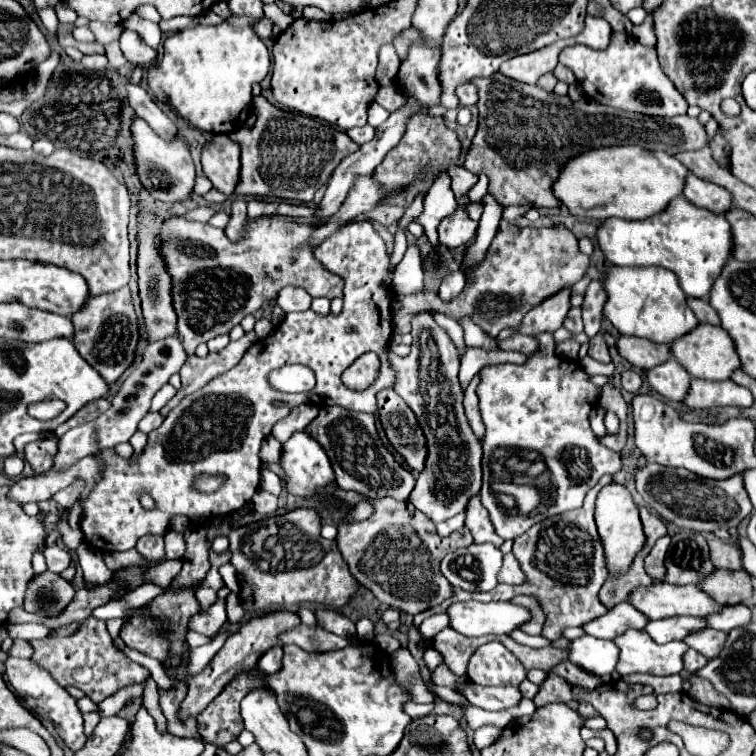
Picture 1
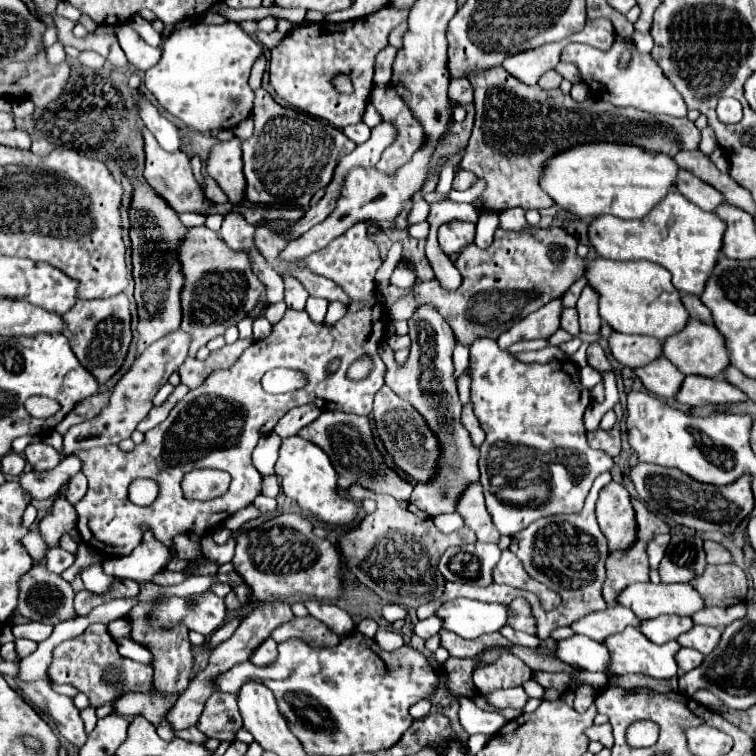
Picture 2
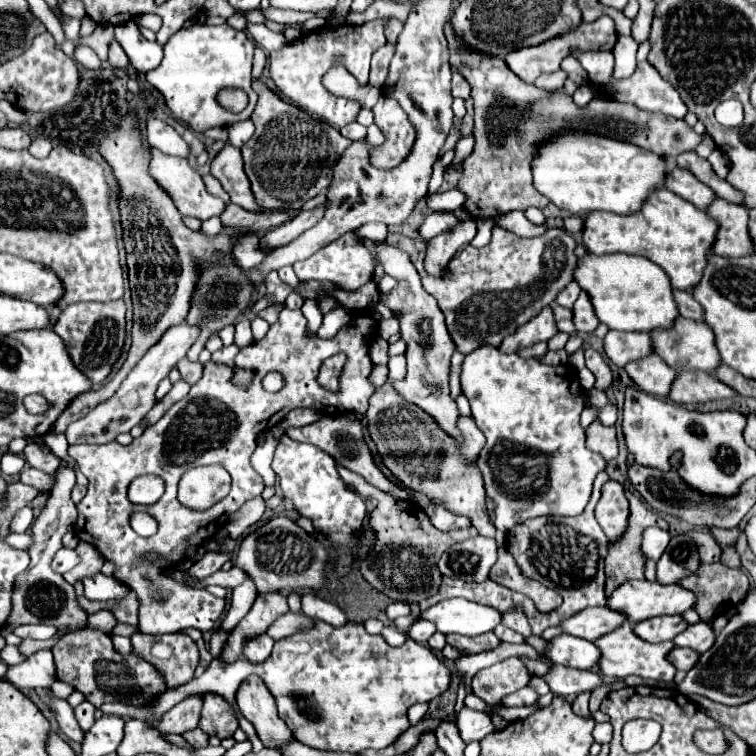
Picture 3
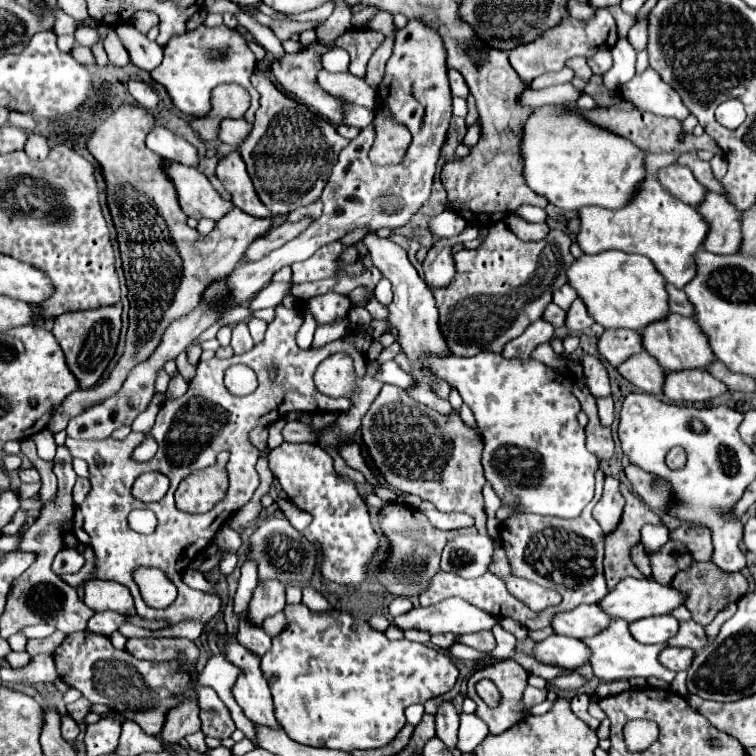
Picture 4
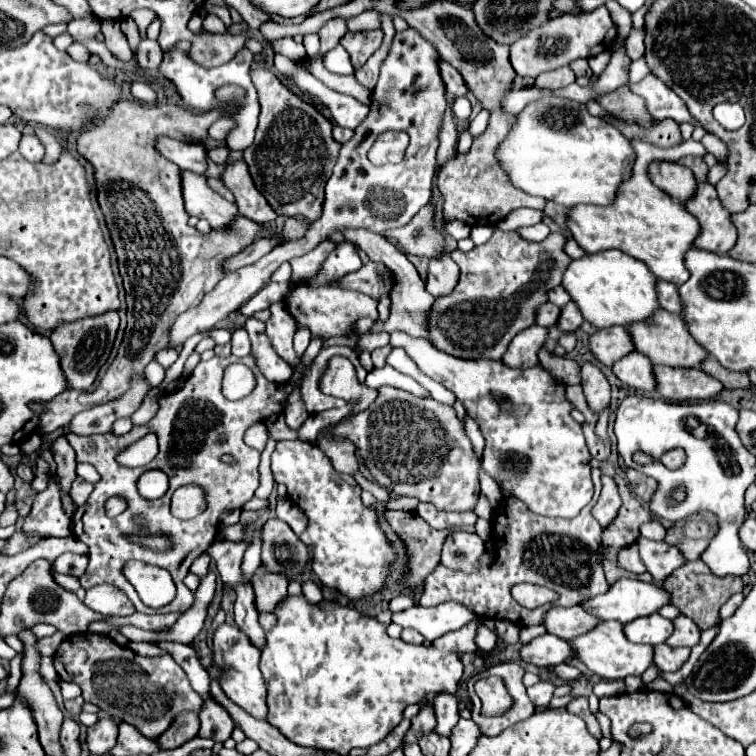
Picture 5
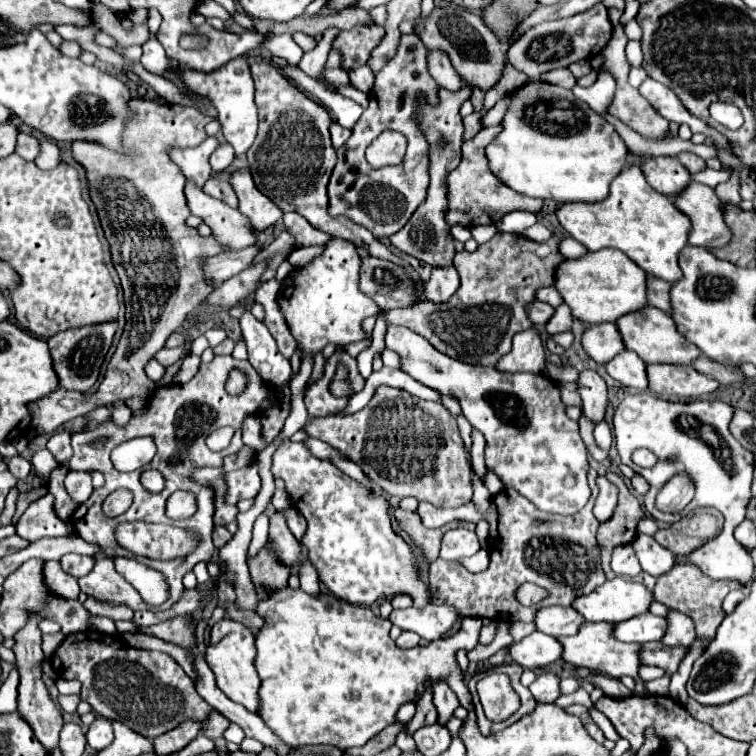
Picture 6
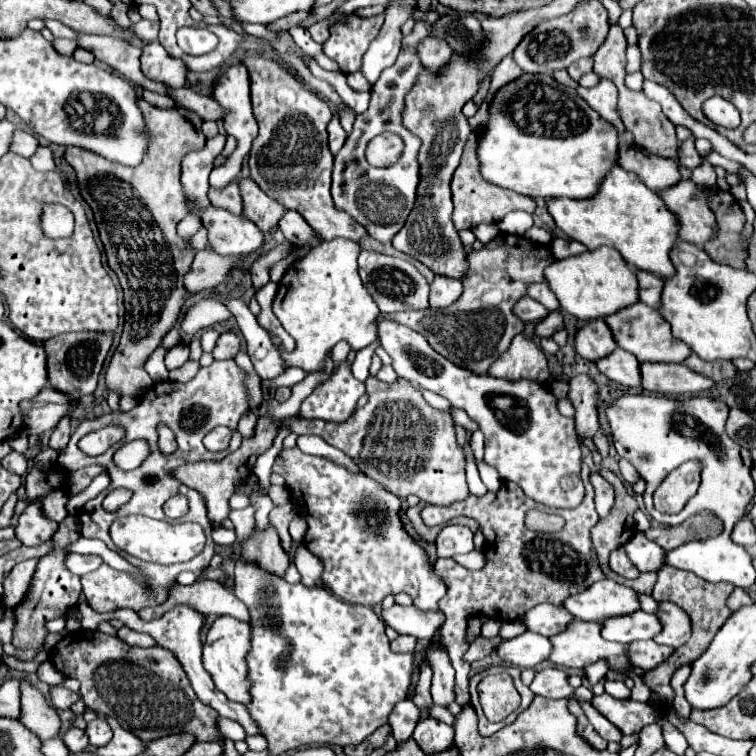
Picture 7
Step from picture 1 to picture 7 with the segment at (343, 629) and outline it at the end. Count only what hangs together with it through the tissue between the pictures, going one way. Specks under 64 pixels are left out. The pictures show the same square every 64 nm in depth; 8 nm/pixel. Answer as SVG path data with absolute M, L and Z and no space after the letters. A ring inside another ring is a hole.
M298 546L296 554L294 554L294 564L302 576L300 582L308 588L316 586L316 580L322 574L322 562L316 556L310 556L310 552L304 546Z

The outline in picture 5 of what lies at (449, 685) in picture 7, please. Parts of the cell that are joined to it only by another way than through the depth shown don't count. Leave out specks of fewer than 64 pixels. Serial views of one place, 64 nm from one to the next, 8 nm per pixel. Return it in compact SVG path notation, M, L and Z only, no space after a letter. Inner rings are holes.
M442 692L434 698L434 712L436 712L436 732L440 736L446 736L450 738L452 734L452 728L454 724L458 722L458 700L448 694L448 692Z

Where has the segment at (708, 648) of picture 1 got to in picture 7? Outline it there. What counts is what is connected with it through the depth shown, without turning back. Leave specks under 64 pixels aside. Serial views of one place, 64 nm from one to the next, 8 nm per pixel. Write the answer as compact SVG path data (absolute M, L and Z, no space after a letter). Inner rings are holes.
M670 602L660 604L658 618L662 620L662 632L654 638L654 642L672 646L672 648L680 648L682 644L686 644L690 640L690 636L692 636L690 618L682 608L678 608Z

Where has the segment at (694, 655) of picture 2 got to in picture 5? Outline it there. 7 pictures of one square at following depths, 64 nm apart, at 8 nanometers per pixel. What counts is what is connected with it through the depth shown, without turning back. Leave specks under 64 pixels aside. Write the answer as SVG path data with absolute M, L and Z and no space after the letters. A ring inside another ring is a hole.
M658 644L654 648L654 662L660 670L676 672L682 668L682 664L688 660L690 648L670 648L666 644Z

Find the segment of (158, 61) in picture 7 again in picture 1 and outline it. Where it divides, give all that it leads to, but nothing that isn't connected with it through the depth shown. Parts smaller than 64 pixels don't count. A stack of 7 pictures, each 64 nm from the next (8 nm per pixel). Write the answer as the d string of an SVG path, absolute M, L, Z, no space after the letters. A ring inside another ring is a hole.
M124 30L120 36L120 48L124 52L124 56L128 58L128 62L132 64L144 64L152 58L156 58L156 50L150 48L136 32L132 30Z

